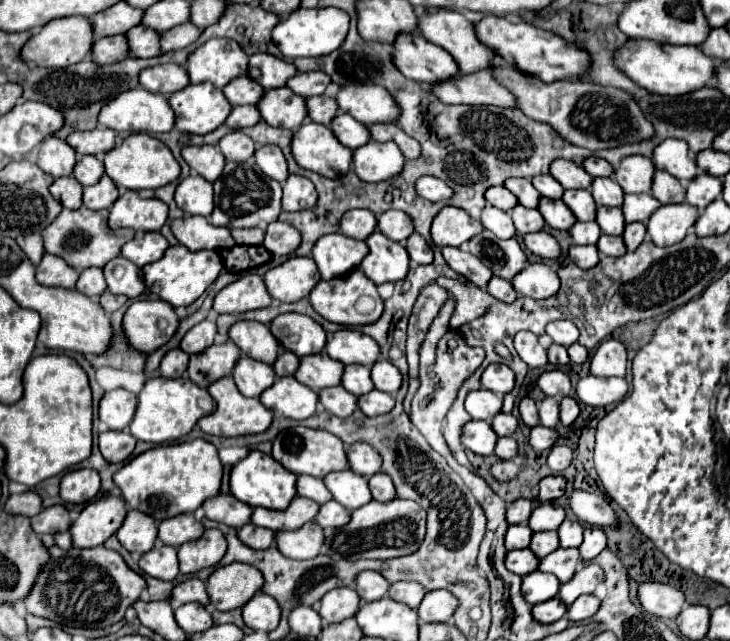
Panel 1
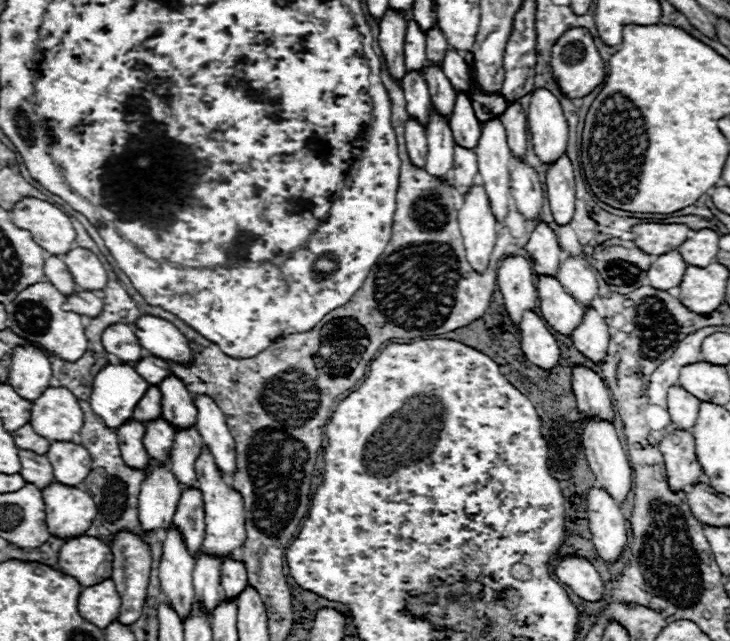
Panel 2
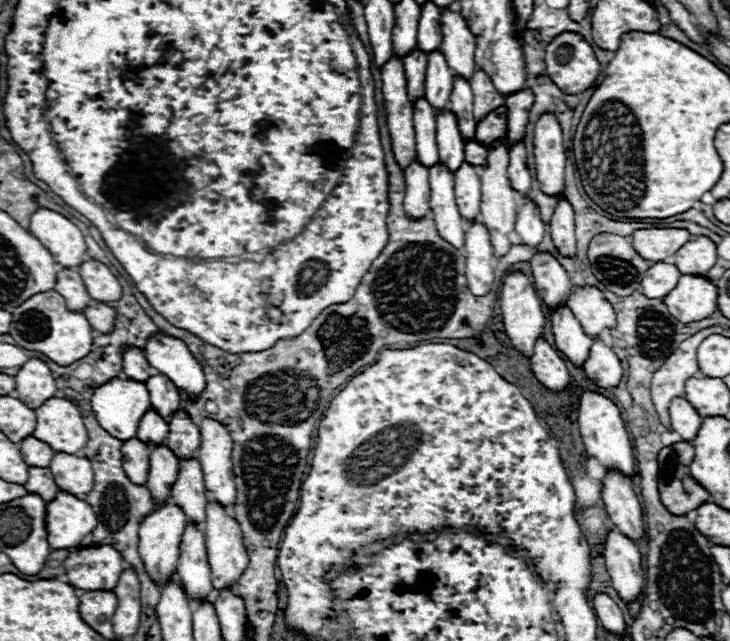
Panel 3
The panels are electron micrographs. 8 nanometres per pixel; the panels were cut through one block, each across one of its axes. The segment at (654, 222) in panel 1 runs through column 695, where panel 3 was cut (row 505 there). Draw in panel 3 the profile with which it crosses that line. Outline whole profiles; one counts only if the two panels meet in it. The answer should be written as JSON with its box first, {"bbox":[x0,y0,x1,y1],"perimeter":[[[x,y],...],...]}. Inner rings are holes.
{"bbox":[204,500,248,588],"perimeter":[[[208,500],[206,506],[206,524],[204,524],[204,536],[206,536],[206,554],[208,554],[208,564],[212,572],[212,584],[214,588],[224,588],[224,586],[234,586],[236,580],[242,576],[242,572],[248,566],[248,552],[242,542],[242,530],[230,514],[226,514],[226,508],[218,502]]]}

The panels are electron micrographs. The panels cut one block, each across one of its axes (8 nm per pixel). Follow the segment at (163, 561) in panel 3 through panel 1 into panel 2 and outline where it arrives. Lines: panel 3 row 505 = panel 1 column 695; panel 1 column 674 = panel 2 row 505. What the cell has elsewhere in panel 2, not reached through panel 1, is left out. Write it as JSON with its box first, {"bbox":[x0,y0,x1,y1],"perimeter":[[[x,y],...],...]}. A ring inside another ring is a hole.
{"bbox":[138,460,182,532],"perimeter":[[[150,460],[150,466],[154,468],[154,472],[152,476],[146,476],[140,490],[140,504],[138,504],[140,526],[144,532],[162,528],[168,530],[174,522],[182,488],[166,466],[156,464],[154,460]]]}

